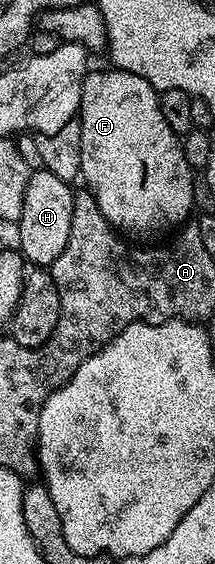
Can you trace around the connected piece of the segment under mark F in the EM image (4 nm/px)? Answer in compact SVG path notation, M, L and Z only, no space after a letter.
M89 71L82 86L78 113L82 126L80 176L88 183L87 191L98 202L98 210L117 229L125 228L128 232L175 229L194 212L194 170L186 162L181 137L166 126L157 89L150 82L129 72L111 71Z

